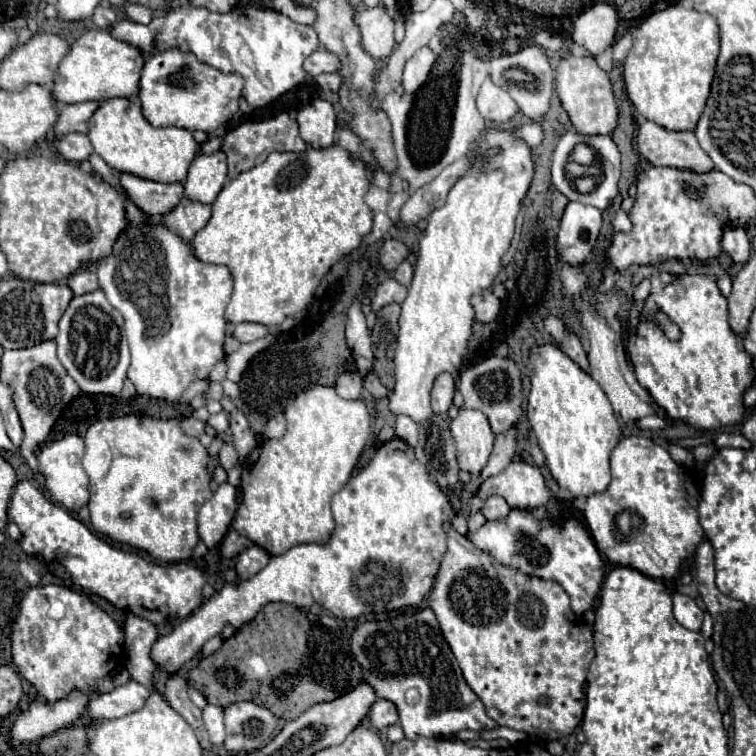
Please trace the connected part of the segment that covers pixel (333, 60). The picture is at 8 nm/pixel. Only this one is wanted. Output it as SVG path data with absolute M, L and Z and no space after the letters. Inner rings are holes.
M317 50L305 62L305 72L309 72L309 76L317 76L321 72L339 72L339 70L341 70L341 60L327 50Z

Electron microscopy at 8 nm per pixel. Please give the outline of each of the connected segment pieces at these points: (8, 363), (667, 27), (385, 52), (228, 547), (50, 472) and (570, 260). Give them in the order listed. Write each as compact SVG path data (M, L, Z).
M45 340L31 348L5 350L1 358L1 382L13 390L13 402L25 430L21 448L25 450L25 456L31 458L31 450L35 448L35 444L41 444L47 438L51 426L55 424L63 408L79 394L79 388L75 380L65 372L65 368L61 368L61 362L55 356L53 340Z
M673 4L653 12L633 32L633 48L623 64L627 96L639 116L667 130L693 130L715 76L719 56L719 24L713 16Z
M379 4L375 8L361 10L357 14L357 22L361 28L363 50L369 56L373 56L375 60L387 58L391 54L391 50L395 48L395 38L393 38L395 22L387 14L387 8L383 4Z
M229 530L227 536L221 542L221 554L223 558L233 558L237 554L241 554L245 548L251 548L253 542L241 534L237 534L235 530Z
M69 434L61 440L55 440L51 444L45 444L41 448L41 452L37 454L39 460L39 470L45 474L47 478L47 490L53 496L55 502L59 502L61 506L65 506L69 512L77 512L79 508L87 506L89 502L89 478L81 466L81 458L83 458L83 438L77 434Z
M569 202L561 220L557 250L559 258L571 266L579 266L593 250L601 230L601 212L581 202Z

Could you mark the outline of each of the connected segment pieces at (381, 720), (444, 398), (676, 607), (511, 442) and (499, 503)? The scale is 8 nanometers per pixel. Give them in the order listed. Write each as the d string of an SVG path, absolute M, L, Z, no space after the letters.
M377 698L377 702L373 704L371 708L371 714L369 714L369 720L371 724L381 730L381 728L387 728L389 724L397 724L399 722L399 712L397 712L397 706L385 698Z
M443 372L431 390L431 406L435 414L447 414L449 406L453 404L453 394L455 394L455 384L451 374Z
M673 594L673 614L675 614L675 620L677 620L683 628L695 630L695 632L701 630L703 612L701 612L701 608L695 604L693 598L689 598L689 596L685 596L685 594Z
M511 426L507 432L501 432L495 436L495 448L493 448L493 454L489 458L489 464L483 468L481 472L481 478L489 478L489 476L495 476L497 472L505 470L515 452L517 452L517 444L519 444L519 430L517 426Z
M489 496L485 500L485 506L481 508L481 514L485 520L505 520L505 516L511 512L507 502L501 496Z

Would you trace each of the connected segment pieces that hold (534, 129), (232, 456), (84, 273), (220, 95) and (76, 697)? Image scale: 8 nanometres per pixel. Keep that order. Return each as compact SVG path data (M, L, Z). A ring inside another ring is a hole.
M529 122L529 124L523 124L519 128L513 130L513 136L515 138L523 138L527 142L529 148L533 146L539 146L541 140L543 140L543 130L541 130L541 124L537 122Z
M223 444L223 448L221 448L221 452L219 452L219 466L223 468L223 470L231 470L235 464L237 464L237 452L235 452L235 448L231 446L231 444Z
M81 270L81 272L75 272L67 284L71 286L71 290L75 292L75 296L81 296L81 294L87 294L87 292L93 292L93 290L99 290L99 280L97 280L97 274L93 270Z
M177 48L161 50L147 56L139 82L139 102L143 116L151 126L179 126L185 130L203 130L207 134L219 130L239 110L243 80L241 76L223 74L221 70L197 60L191 52Z
M73 692L71 696L55 702L55 704L41 704L33 702L27 712L21 712L11 728L11 744L25 744L25 742L35 742L41 740L43 736L69 726L75 722L83 712L87 702L95 696L97 692L89 696L81 696L81 692Z

